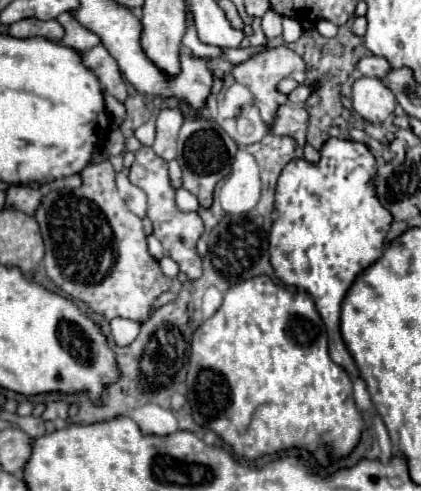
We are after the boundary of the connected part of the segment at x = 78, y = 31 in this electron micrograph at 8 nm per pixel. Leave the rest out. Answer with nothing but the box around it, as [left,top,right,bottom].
[58,13,100,53]

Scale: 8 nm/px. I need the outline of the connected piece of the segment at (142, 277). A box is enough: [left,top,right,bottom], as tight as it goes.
[34,163,174,323]

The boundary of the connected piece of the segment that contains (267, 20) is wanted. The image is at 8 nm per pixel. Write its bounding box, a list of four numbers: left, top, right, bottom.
[262,9,282,43]

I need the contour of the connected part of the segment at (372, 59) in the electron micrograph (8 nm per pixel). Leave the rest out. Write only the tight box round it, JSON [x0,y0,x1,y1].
[356,55,390,79]

